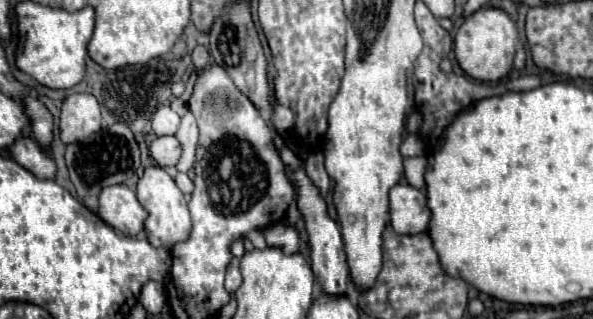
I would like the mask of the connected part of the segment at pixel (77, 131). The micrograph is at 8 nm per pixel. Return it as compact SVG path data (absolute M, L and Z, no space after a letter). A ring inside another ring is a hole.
M71 94L61 106L61 140L63 144L83 140L101 128L101 110L93 94Z

